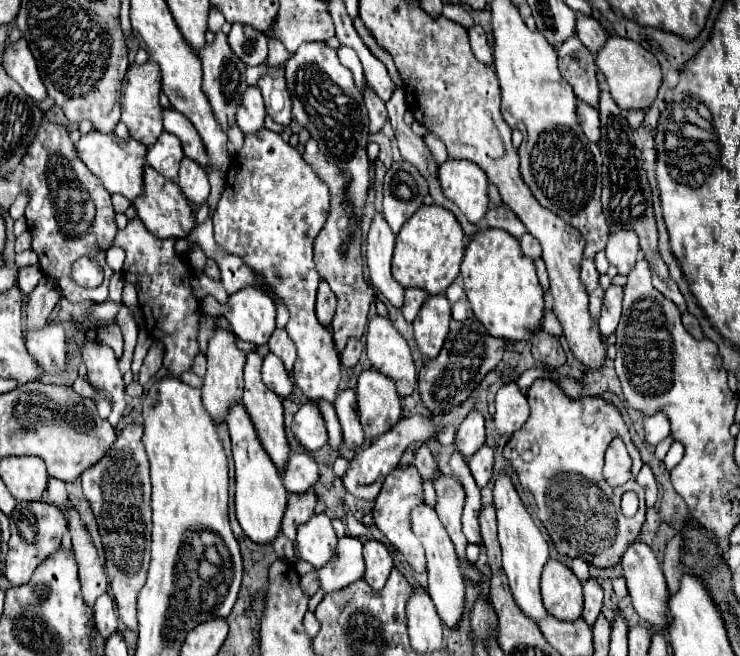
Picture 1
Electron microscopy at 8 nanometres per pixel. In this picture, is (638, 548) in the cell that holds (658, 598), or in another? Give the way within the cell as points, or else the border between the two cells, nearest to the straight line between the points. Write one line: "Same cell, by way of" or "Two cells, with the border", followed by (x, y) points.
Same cell, by way of (658, 587)

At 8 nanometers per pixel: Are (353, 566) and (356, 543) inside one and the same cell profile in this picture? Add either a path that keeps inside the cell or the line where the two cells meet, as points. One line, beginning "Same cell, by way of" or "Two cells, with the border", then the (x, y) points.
Same cell, by way of (352, 555)

